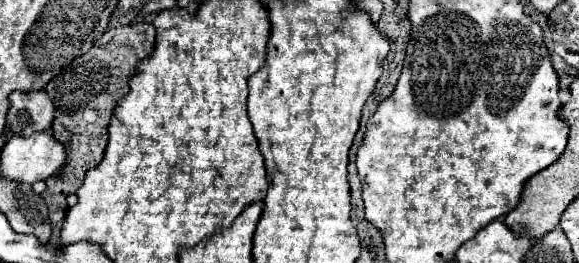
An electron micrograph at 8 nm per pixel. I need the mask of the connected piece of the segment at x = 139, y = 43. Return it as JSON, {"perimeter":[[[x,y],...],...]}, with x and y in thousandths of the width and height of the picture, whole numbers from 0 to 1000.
{"perimeter":[[[237,84],[223,99],[188,106],[161,183],[126,228],[119,259],[98,281],[81,327],[81,357],[95,395],[95,456],[92,456],[92,517],[112,548],[116,608],[112,624],[81,677],[81,715],[71,738],[78,776],[85,783],[85,837],[92,852],[112,829],[116,745],[130,738],[150,646],[168,631],[178,601],[178,570],[185,555],[185,487],[195,433],[195,411],[223,350],[223,289],[233,274],[233,251],[264,198],[268,175],[268,99],[257,84]]]}

